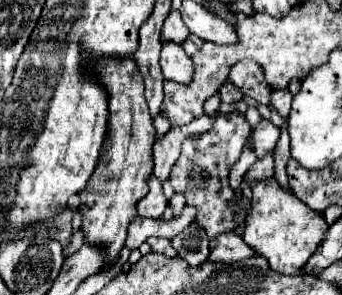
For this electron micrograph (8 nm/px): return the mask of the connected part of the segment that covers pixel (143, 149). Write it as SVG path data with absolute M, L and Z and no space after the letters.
M100 58L94 64L94 72L108 92L108 110L112 128L108 132L108 150L100 156L90 184L80 192L80 210L84 214L82 230L86 242L106 246L110 262L116 262L120 250L124 248L126 230L130 220L136 218L136 204L146 196L146 180L152 174L152 144L154 126L144 100L142 74L132 58Z

